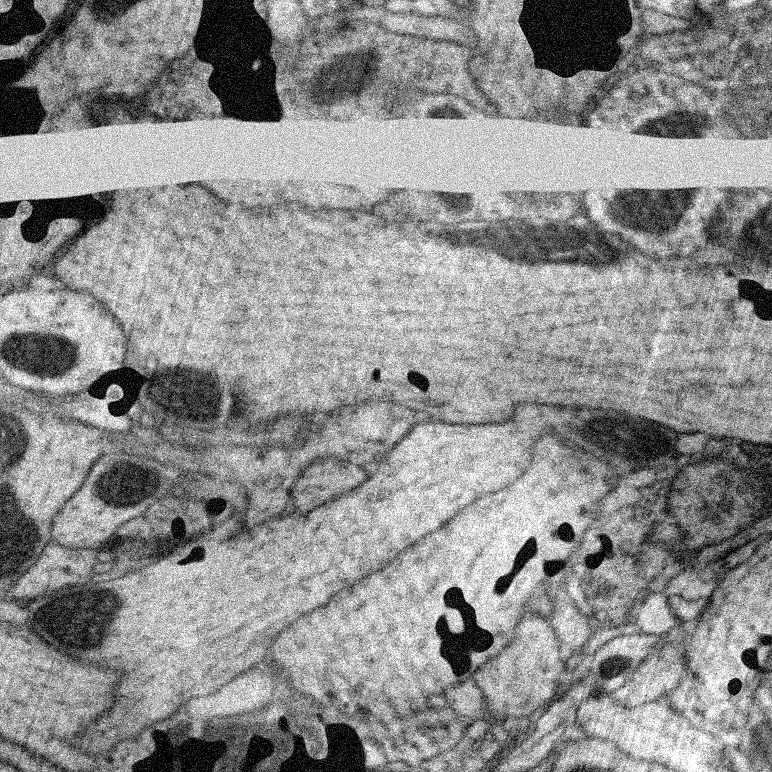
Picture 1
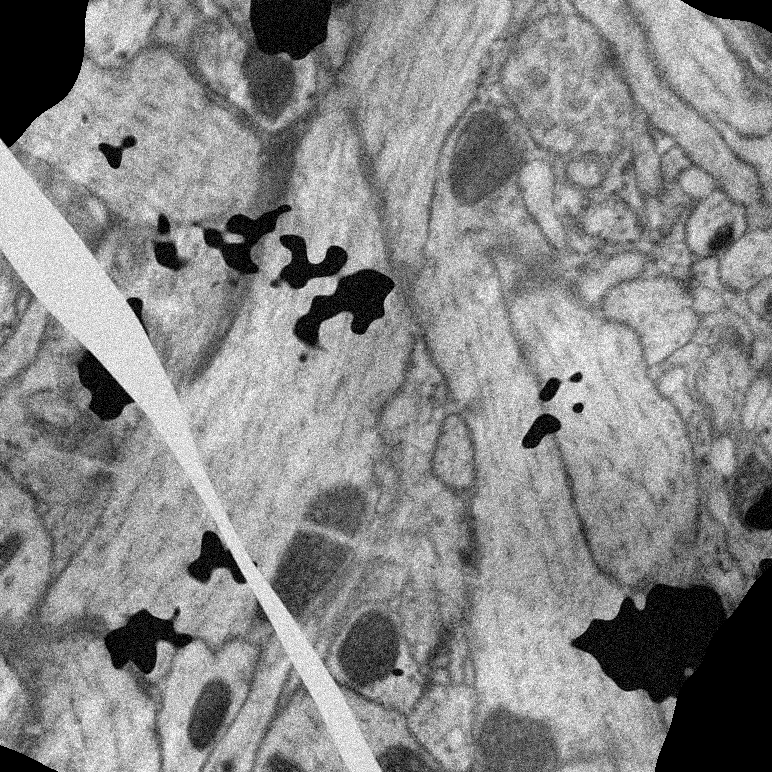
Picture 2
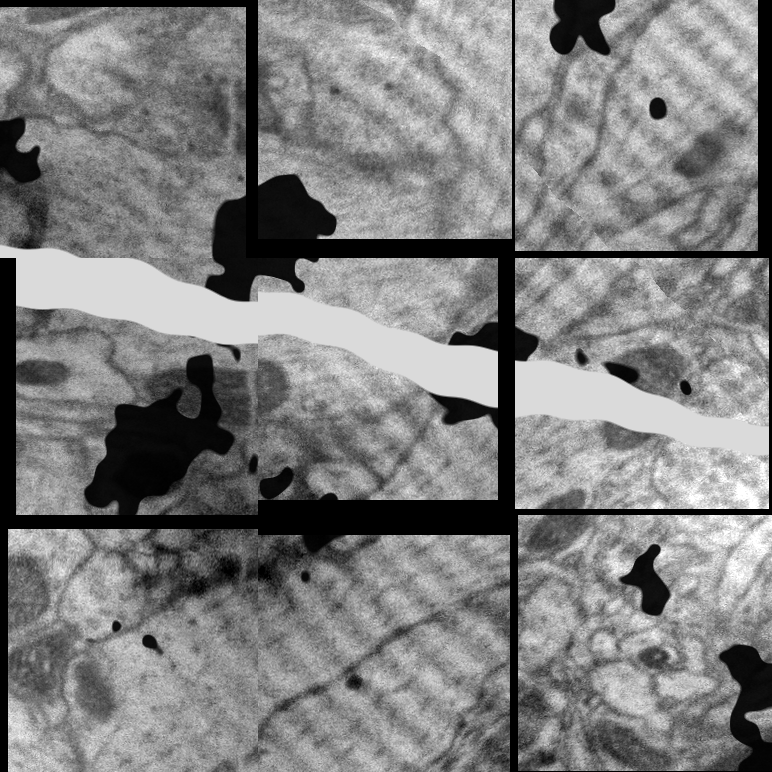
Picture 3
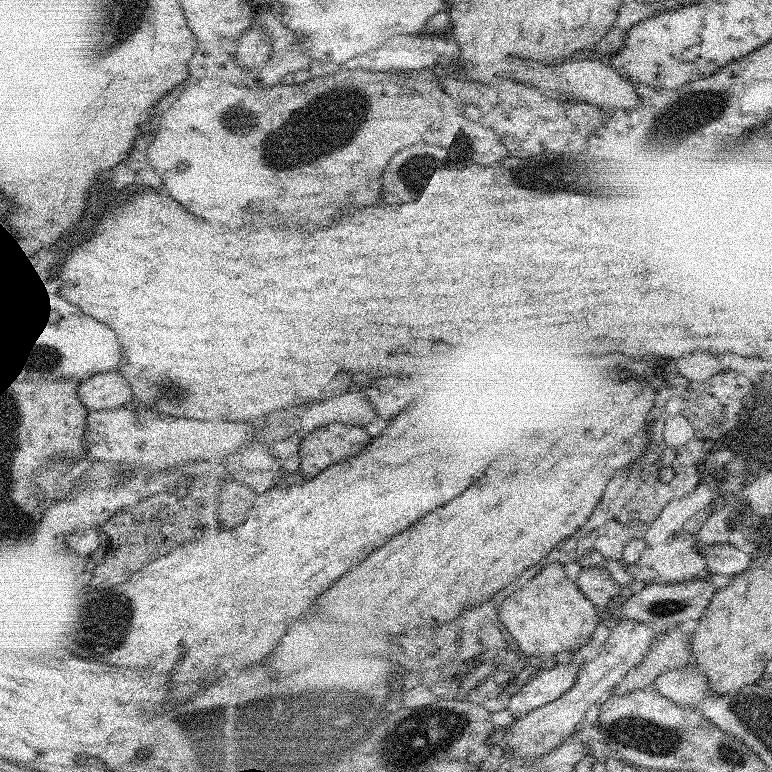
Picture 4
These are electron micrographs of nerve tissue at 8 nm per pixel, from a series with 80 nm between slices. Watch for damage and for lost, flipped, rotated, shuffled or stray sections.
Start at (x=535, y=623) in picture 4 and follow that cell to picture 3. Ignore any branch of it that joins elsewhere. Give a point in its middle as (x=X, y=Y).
(x=551, y=619)

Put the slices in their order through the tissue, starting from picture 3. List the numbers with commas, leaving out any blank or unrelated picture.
3, 2, 1, 4

